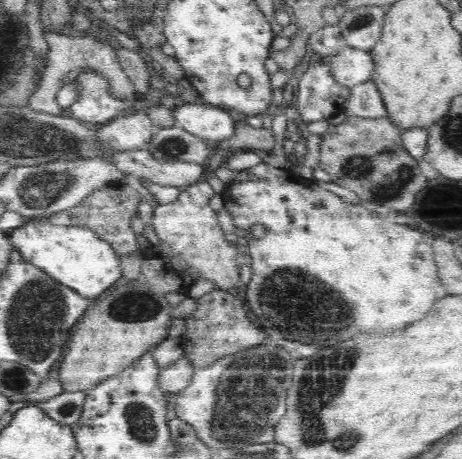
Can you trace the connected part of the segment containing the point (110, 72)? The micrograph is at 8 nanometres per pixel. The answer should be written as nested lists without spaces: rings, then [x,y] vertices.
[[[57,32],[44,33],[44,39],[49,47],[45,68],[43,69],[38,89],[29,97],[29,102],[27,103],[27,106],[33,111],[57,116],[67,113],[56,102],[56,93],[64,86],[62,78],[68,72],[84,67],[92,68],[93,71],[104,74],[107,77],[106,80],[110,82],[110,94],[114,94],[114,96],[122,98],[122,100],[136,101],[142,97],[137,91],[136,82],[130,80],[125,74],[125,70],[118,61],[118,56],[116,56],[116,49],[109,44],[109,41],[101,40],[98,35],[93,34],[76,37],[58,34]]]

